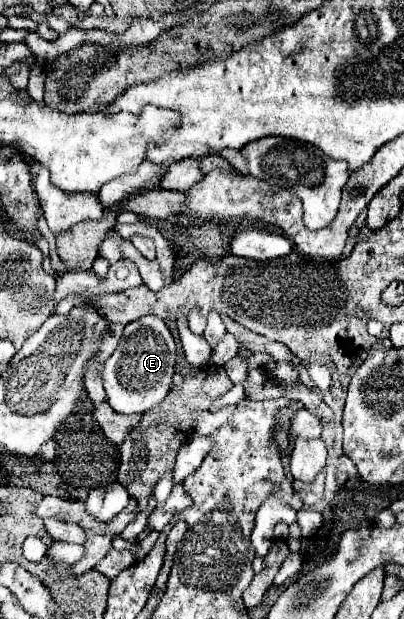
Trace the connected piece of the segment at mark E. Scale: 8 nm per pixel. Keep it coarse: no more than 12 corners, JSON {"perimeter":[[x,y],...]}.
{"perimeter":[[157,316],[125,326],[101,378],[121,414],[171,390],[175,340]]}

